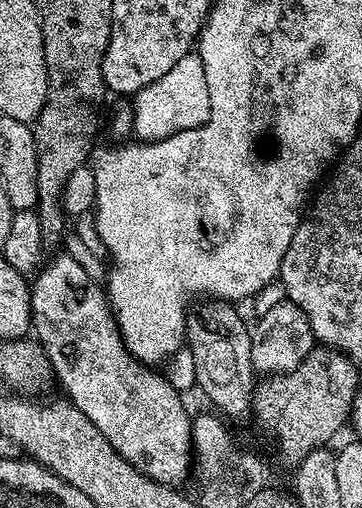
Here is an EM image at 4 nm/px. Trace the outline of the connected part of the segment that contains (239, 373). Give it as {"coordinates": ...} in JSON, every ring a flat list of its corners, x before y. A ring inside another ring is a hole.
{"coordinates":[[207,301,204,303,207,304,200,309,199,316,196,319,194,316,187,325,186,342,193,353,196,365,193,378,195,378,196,385,203,390,204,397,216,407,212,407,216,412,222,413,224,416,229,415,233,419,239,419,243,414,248,414,251,411,251,396,254,395,257,386,257,379,251,366,249,323,239,316,239,311,235,308,238,306,232,305,230,302]]}

